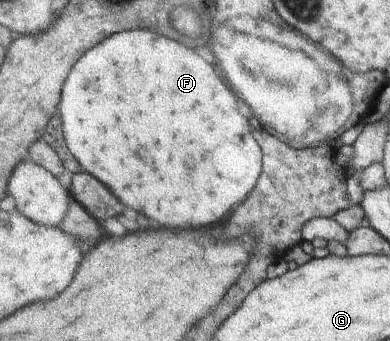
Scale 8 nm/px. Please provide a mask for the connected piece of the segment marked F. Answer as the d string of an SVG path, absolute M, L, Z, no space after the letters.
M147 29L126 30L111 35L87 51L76 62L72 75L68 76L68 83L63 85L63 97L58 113L63 119L65 140L72 155L82 164L90 175L99 179L124 205L136 209L138 213L158 221L162 227L170 229L203 229L222 221L230 209L239 206L254 190L263 173L263 148L259 140L252 135L252 125L238 109L236 95L228 89L228 85L220 79L216 69L202 59L202 56L183 38L173 40Z

